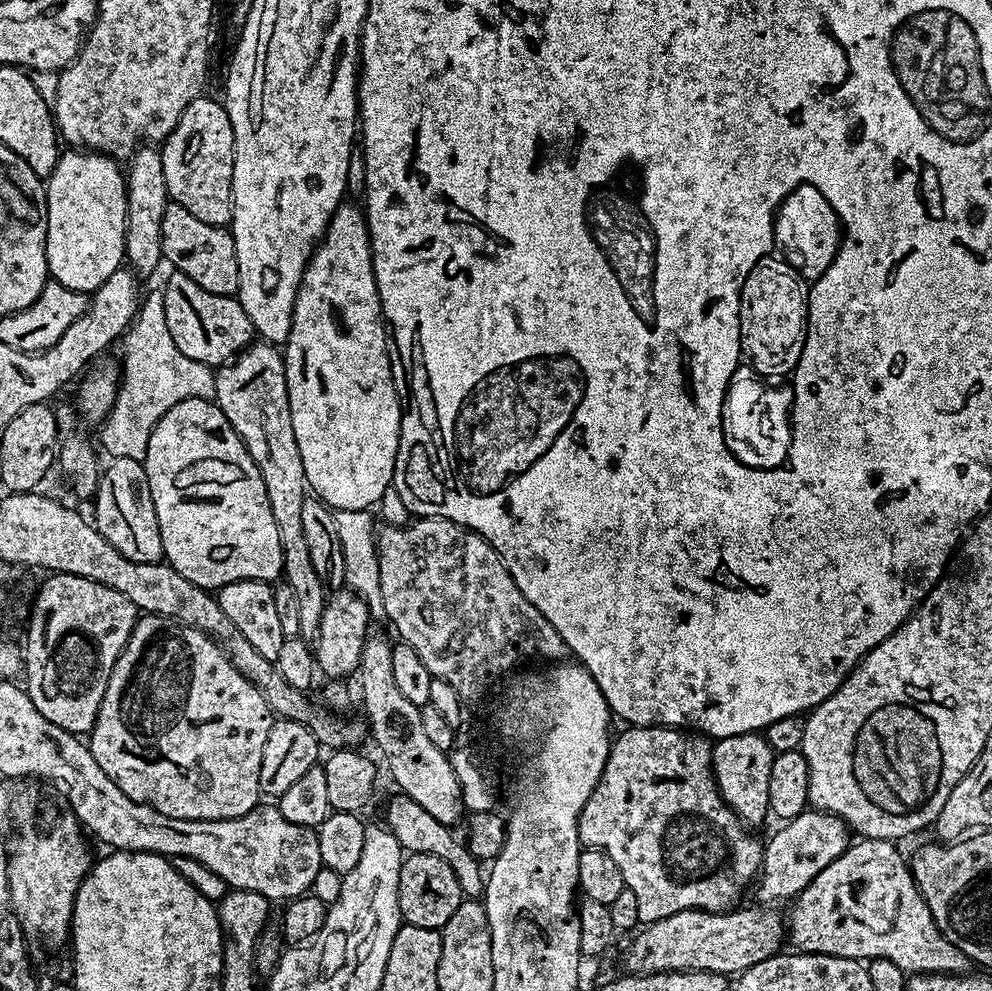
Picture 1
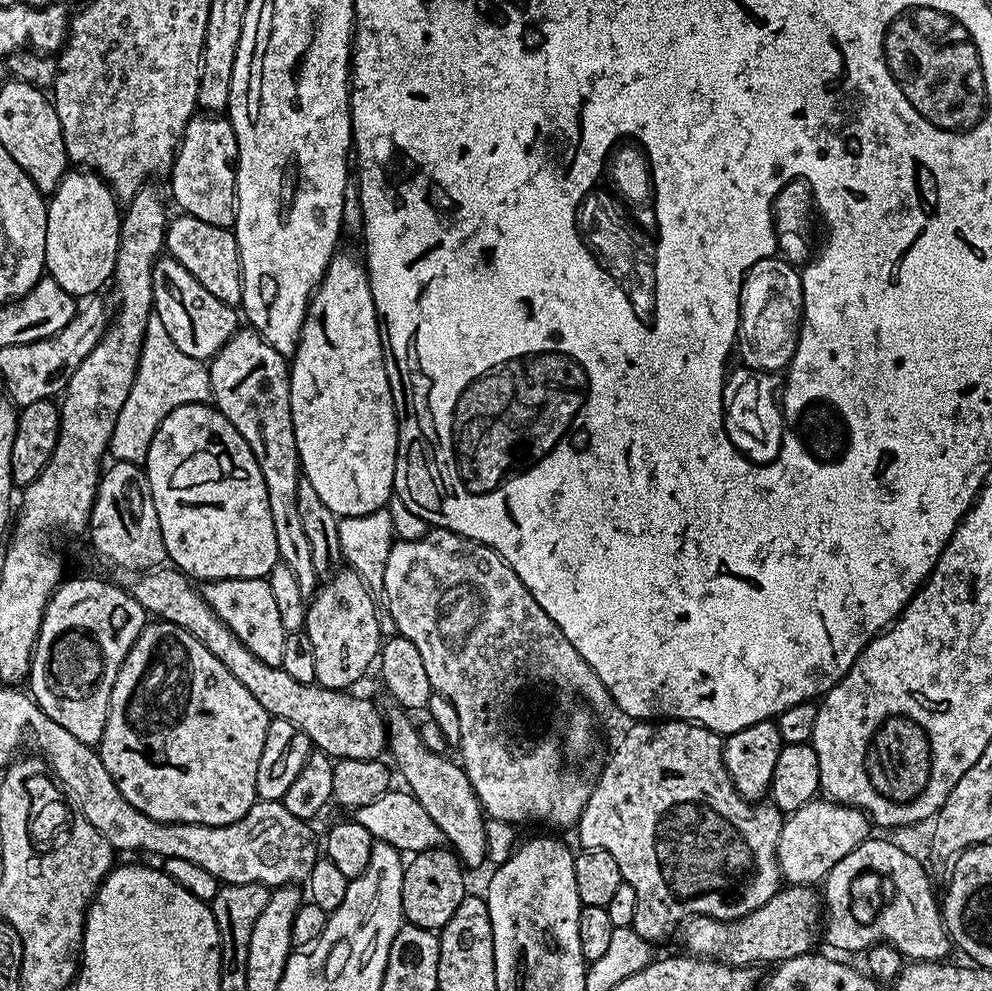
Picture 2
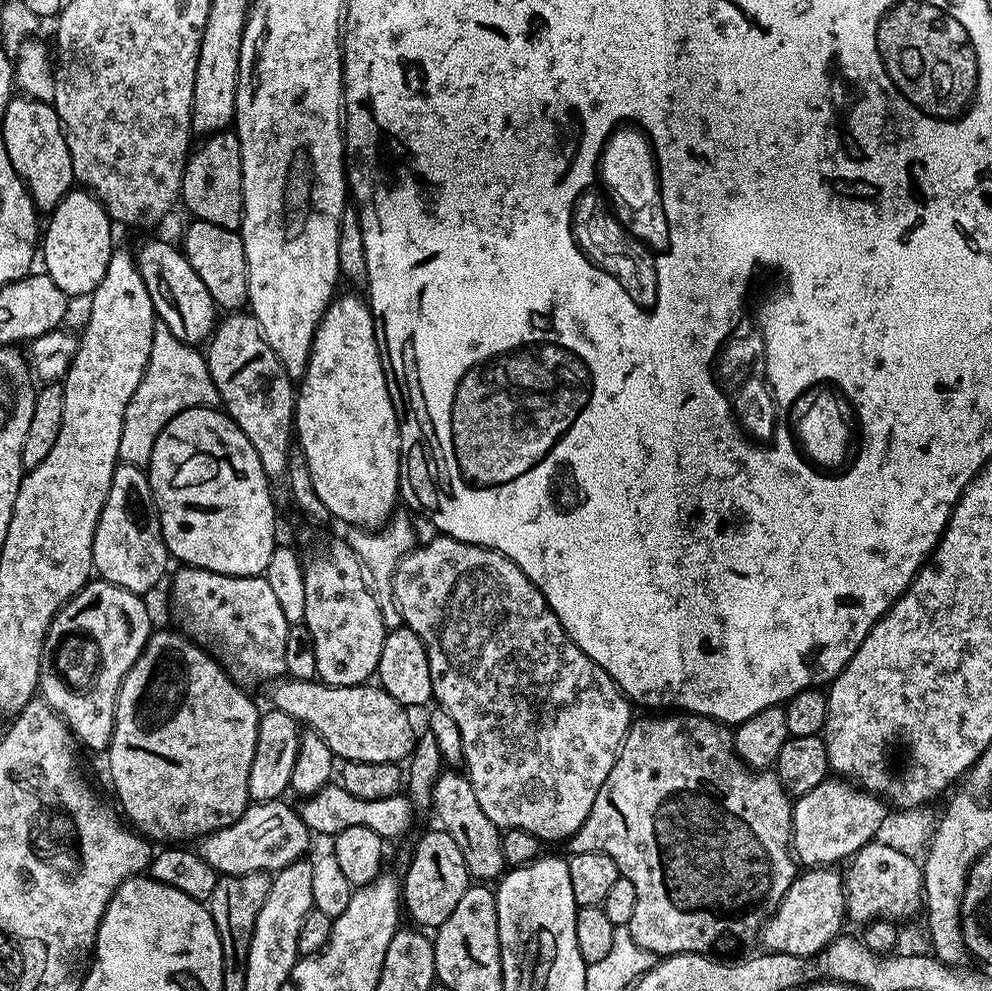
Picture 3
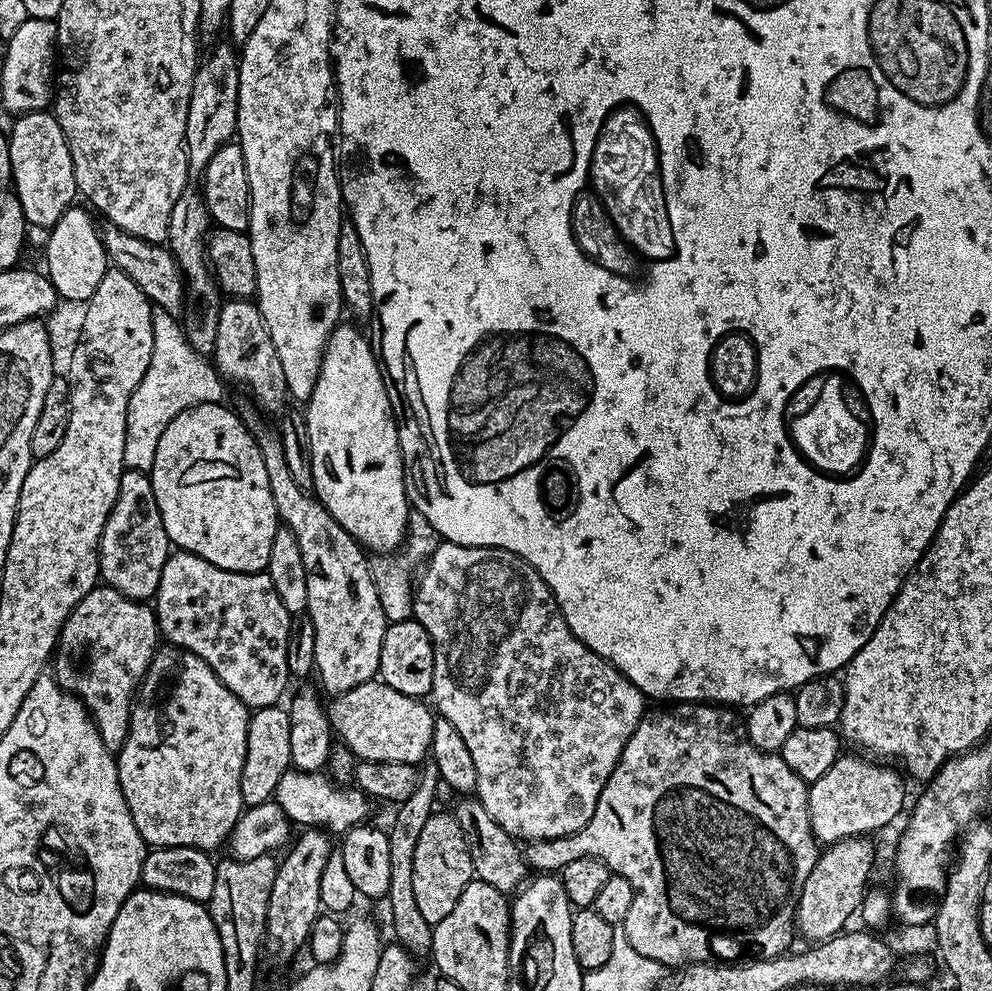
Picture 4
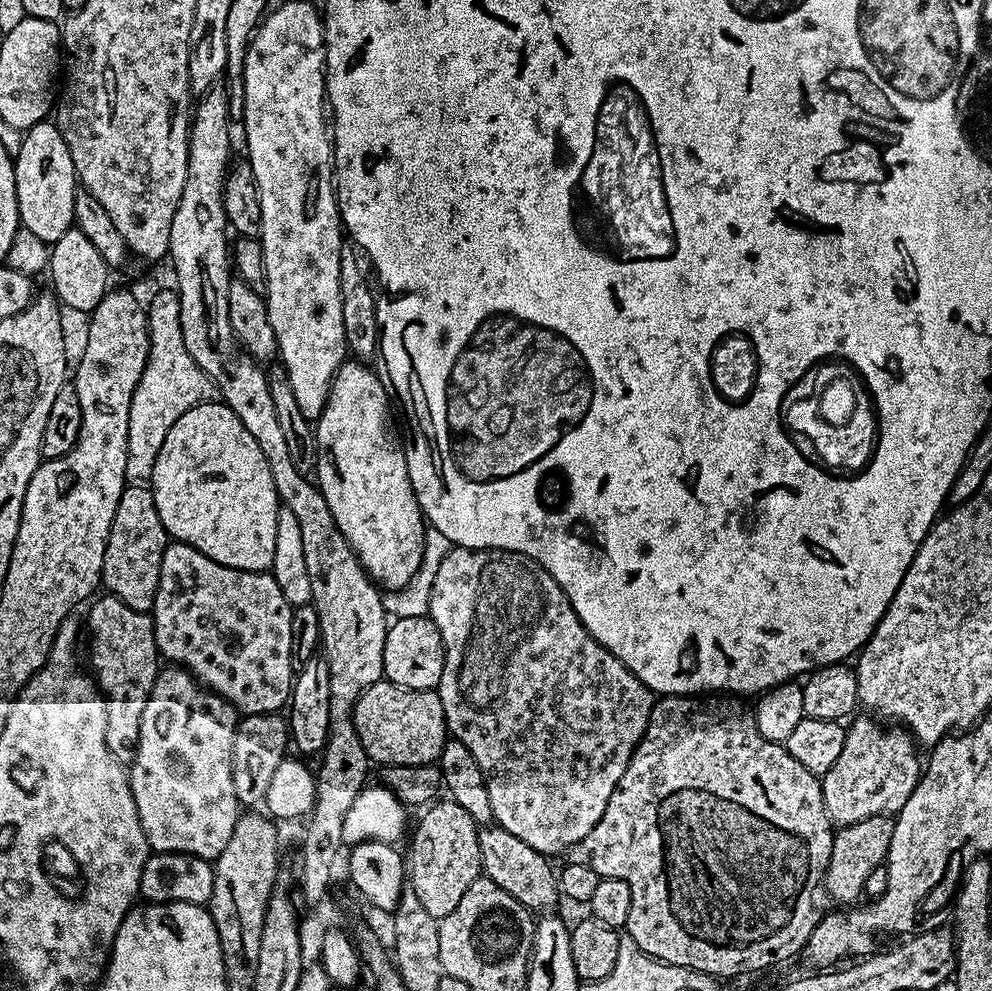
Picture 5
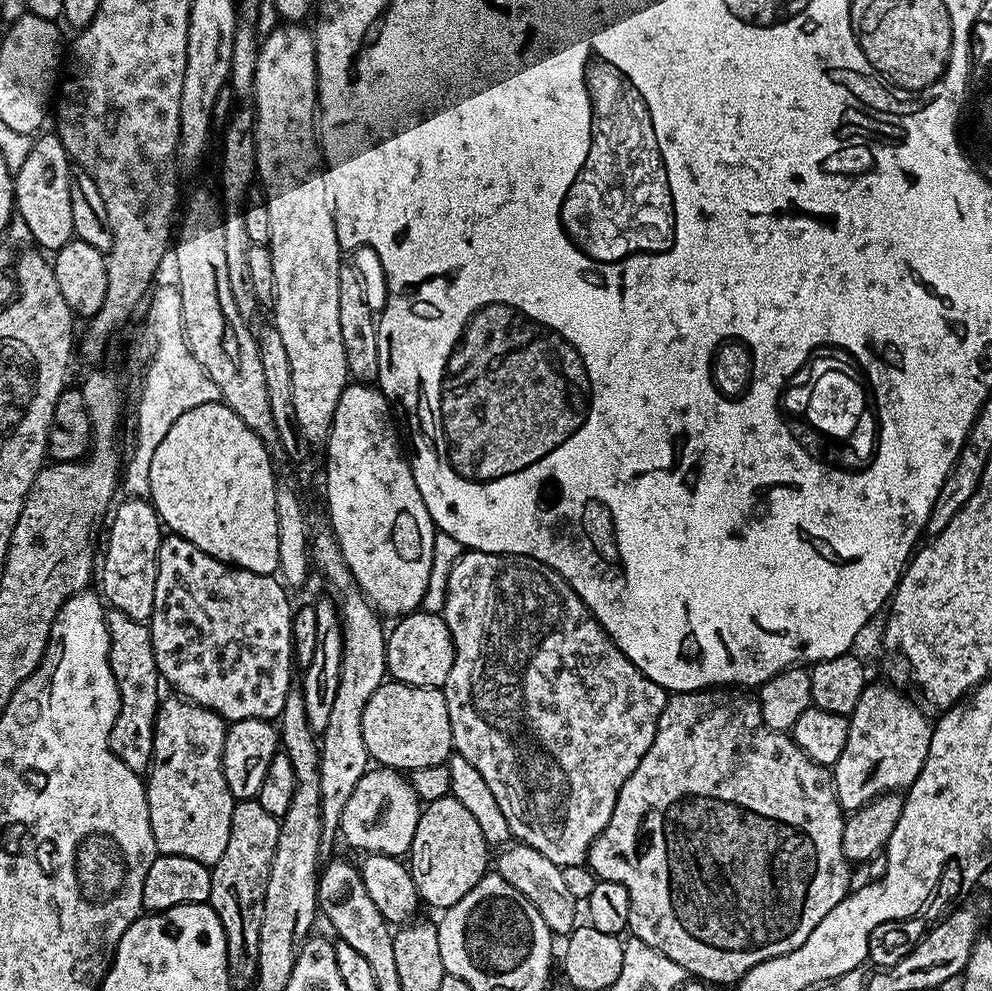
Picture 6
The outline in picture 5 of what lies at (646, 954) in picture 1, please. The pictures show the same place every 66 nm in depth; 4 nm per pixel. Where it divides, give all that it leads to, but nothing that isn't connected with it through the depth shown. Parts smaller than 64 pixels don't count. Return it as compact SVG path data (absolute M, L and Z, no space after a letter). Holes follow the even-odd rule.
M891 815L874 816L866 818L862 822L854 822L853 824L845 824L835 829L832 837L830 862L827 863L827 870L824 871L822 888L836 902L840 904L848 904L850 906L857 897L863 895L865 878L870 874L871 870L877 868L878 865L885 863L888 857L890 838L894 838L895 819Z

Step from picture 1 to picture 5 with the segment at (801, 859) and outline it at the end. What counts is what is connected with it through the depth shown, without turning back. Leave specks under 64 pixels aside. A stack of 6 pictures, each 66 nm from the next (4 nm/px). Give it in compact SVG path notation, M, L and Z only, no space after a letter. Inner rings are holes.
M860 715L847 725L842 754L822 777L824 805L836 826L900 812L920 781L922 760L916 757L918 744L912 733L900 726L885 726L871 715Z

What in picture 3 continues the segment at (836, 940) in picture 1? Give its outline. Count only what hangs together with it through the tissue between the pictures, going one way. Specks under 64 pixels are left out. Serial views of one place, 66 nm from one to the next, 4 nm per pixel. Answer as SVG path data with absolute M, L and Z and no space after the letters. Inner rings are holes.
M873 842L858 849L848 866L843 879L847 893L847 915L851 919L853 916L863 922L900 922L903 916L912 916L916 911L921 911L924 873L913 857Z

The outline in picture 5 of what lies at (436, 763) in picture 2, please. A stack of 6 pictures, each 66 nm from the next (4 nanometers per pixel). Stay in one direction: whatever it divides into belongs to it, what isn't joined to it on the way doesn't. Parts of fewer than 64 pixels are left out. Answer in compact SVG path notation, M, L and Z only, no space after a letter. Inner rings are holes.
M484 826L480 828L480 867L483 875L487 879L493 880L498 886L502 886L502 890L506 890L506 894L510 894L514 898L518 898L518 902L522 902L530 910L536 908L548 908L544 910L552 910L556 904L556 900L561 899L560 886L558 883L557 873L552 872L549 857L543 852L534 850L534 846L526 846L526 842L522 842L522 838L514 838L514 834L510 834L505 828L499 826Z

